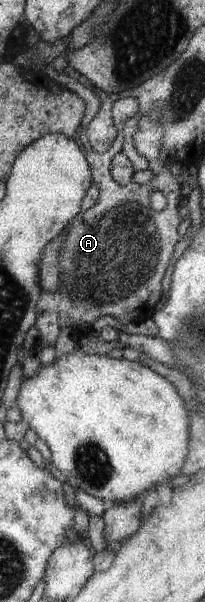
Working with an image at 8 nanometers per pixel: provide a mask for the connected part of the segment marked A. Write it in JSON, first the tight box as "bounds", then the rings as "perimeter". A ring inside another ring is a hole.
{"bounds":[34,65,183,354],"perimeter":[[[46,65],[42,70],[42,74],[50,78],[54,83],[61,85],[64,89],[78,94],[85,103],[86,111],[81,126],[79,127],[80,136],[78,136],[77,143],[82,147],[86,161],[91,169],[93,177],[93,184],[100,195],[98,201],[92,208],[86,212],[76,214],[70,220],[68,228],[66,229],[65,242],[63,248],[59,251],[59,268],[61,269],[61,286],[55,294],[49,294],[43,291],[40,301],[37,303],[37,312],[35,313],[35,326],[39,332],[38,344],[34,350],[40,354],[45,344],[55,344],[60,331],[65,327],[70,327],[74,334],[75,340],[83,335],[89,334],[91,326],[94,321],[99,318],[114,317],[122,320],[121,323],[128,324],[130,322],[142,323],[149,322],[156,312],[157,301],[161,296],[164,296],[164,276],[170,260],[174,254],[176,244],[181,240],[178,234],[178,227],[183,220],[180,218],[179,199],[181,197],[181,184],[174,181],[172,174],[167,170],[167,164],[160,164],[158,161],[160,153],[160,145],[164,132],[162,131],[159,122],[156,123],[156,115],[143,116],[138,121],[139,130],[134,134],[134,141],[136,142],[136,150],[140,155],[143,155],[149,162],[149,169],[152,170],[153,178],[151,182],[146,185],[140,185],[132,182],[131,184],[121,186],[117,184],[112,178],[110,166],[116,154],[123,150],[124,145],[124,126],[129,118],[139,111],[139,104],[135,98],[124,97],[112,101],[112,117],[117,130],[117,138],[112,143],[112,146],[104,153],[95,152],[89,144],[86,137],[86,131],[90,122],[95,118],[98,99],[90,88],[86,88],[80,82],[70,78],[65,73],[58,73],[54,71],[50,65]],[[153,191],[160,191],[168,199],[168,208],[161,212],[155,212],[150,208],[150,196]]]}

